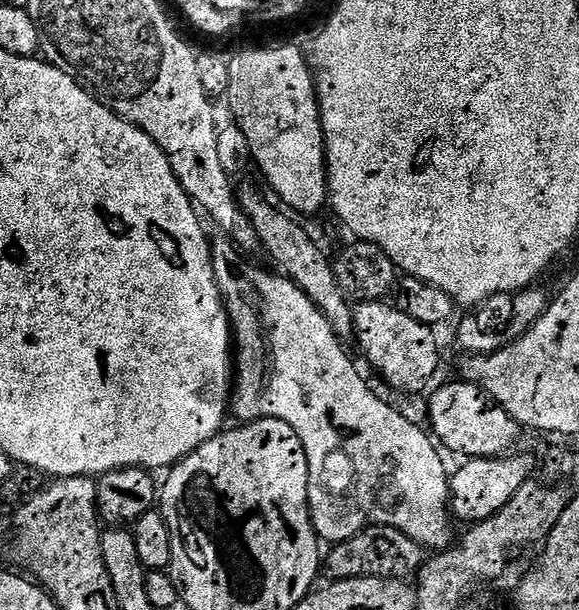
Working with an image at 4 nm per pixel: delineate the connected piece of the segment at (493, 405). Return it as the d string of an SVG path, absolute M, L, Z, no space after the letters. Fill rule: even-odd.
M457 383L442 385L432 396L432 401L428 404L428 420L432 423L431 435L445 449L448 447L452 452L461 452L464 458L503 457L511 449L508 447L515 442L516 435L522 432L521 426L495 401L486 398L479 386ZM479 412L484 416L492 416L485 422L484 428L472 417Z

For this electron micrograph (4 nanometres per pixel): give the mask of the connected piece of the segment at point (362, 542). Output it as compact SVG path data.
M371 526L344 542L335 543L329 550L322 560L322 572L329 581L362 576L402 580L411 577L424 561L420 545L398 529L386 526Z

